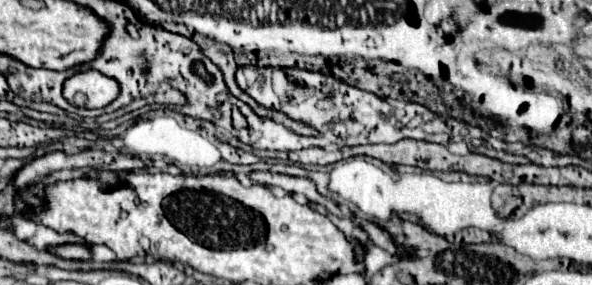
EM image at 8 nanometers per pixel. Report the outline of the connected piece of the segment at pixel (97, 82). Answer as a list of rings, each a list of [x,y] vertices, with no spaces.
[[[94,69],[76,73],[64,83],[64,97],[78,107],[96,109],[112,103],[120,93],[118,81],[106,77]]]

